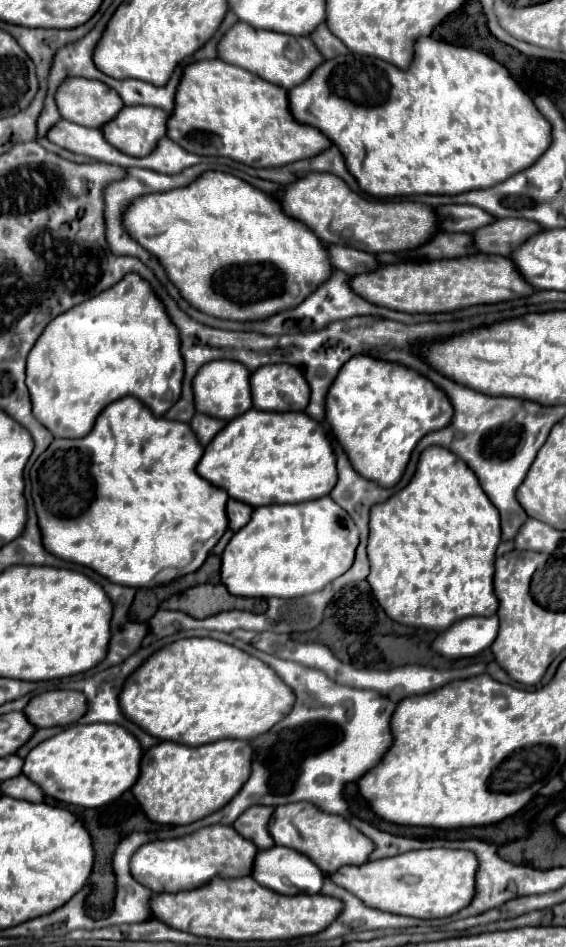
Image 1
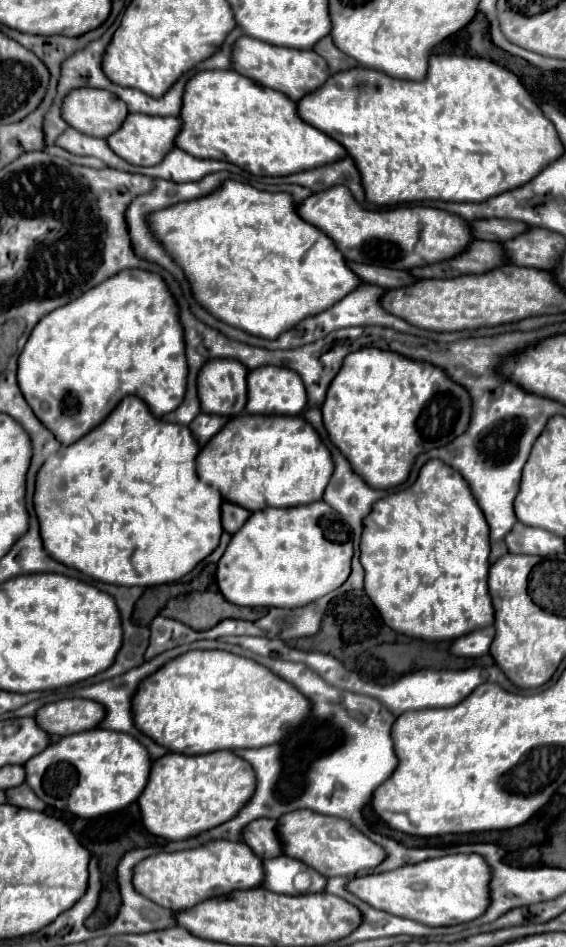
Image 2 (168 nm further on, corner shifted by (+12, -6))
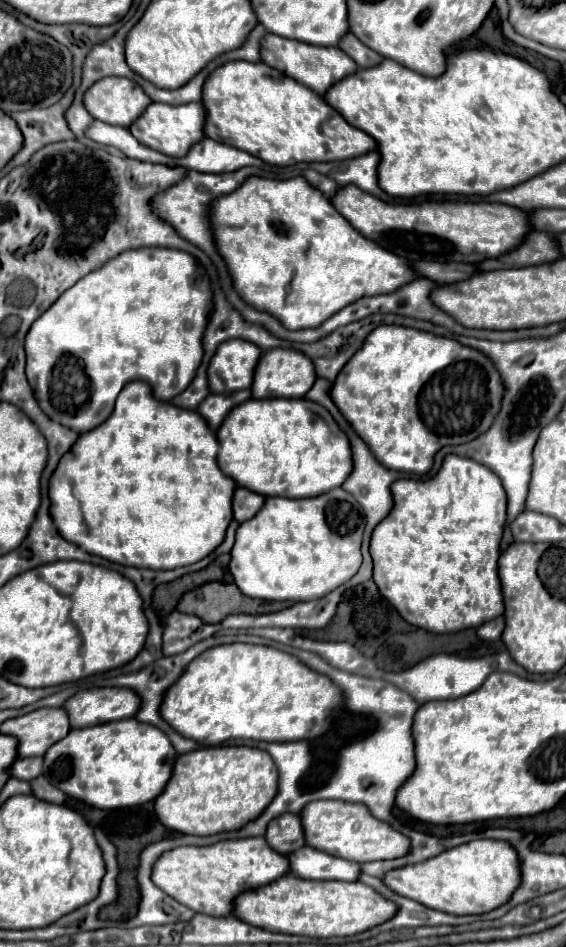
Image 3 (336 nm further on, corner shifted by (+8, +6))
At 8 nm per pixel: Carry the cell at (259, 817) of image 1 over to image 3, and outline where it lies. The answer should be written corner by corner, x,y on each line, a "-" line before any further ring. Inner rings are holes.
292,814
278,816
276,820
272,820
272,824
268,824
268,832
264,838
276,852
284,856
306,846
300,816
292,816

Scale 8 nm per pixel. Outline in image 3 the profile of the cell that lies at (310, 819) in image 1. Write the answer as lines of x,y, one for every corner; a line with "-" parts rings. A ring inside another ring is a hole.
318,800
304,808
302,824
308,846
324,850
332,856
340,856
352,862
370,862
370,860
390,860
400,858
410,852
410,838
394,830
390,824
374,818
364,804
338,802
338,800

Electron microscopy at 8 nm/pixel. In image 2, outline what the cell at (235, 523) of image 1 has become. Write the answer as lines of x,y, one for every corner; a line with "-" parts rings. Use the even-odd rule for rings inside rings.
222,502
222,528
228,532
228,534
234,534
242,528
242,524
248,520
250,512
240,508
238,504
232,504
232,502

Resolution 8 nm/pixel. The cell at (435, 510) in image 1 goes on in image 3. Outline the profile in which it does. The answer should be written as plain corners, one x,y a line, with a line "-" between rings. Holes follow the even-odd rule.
448,454
444,458
442,468
438,470
438,474
434,478
422,480
422,482
420,480
406,480
406,478
396,480
392,484
392,494
394,494
396,504
394,504
392,512
374,528
372,542
370,542
370,554
372,554
372,560
374,560
374,582
380,588
380,594
400,612
400,616
408,624
414,624
418,628
434,633
449,633
482,626
484,622
504,614
502,586
500,586
500,578
498,578
498,556
500,556
500,540
502,540
502,532
504,532
504,524
506,524
506,492
502,488
500,478
472,458
462,458
462,456
456,456
456,454

